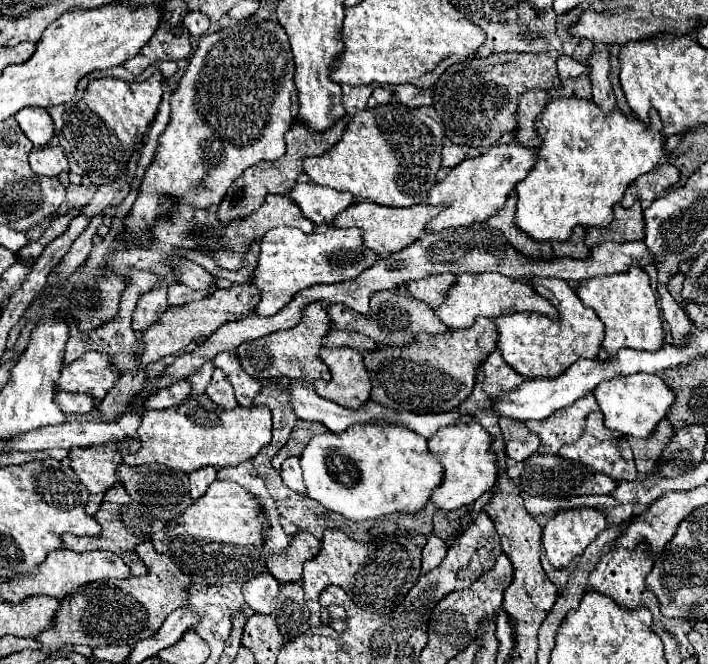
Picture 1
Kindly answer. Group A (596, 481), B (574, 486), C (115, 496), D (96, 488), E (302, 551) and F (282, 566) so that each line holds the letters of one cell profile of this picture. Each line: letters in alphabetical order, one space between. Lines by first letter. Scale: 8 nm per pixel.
A B
C
D
E F

